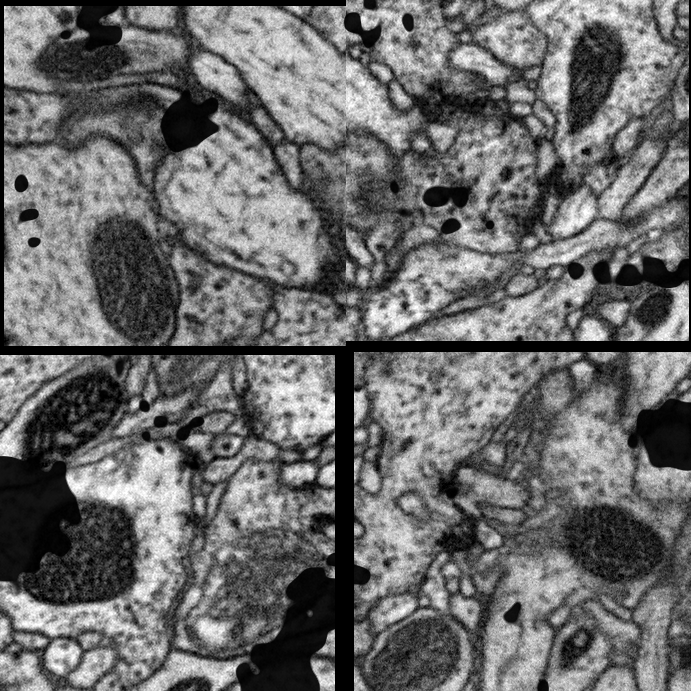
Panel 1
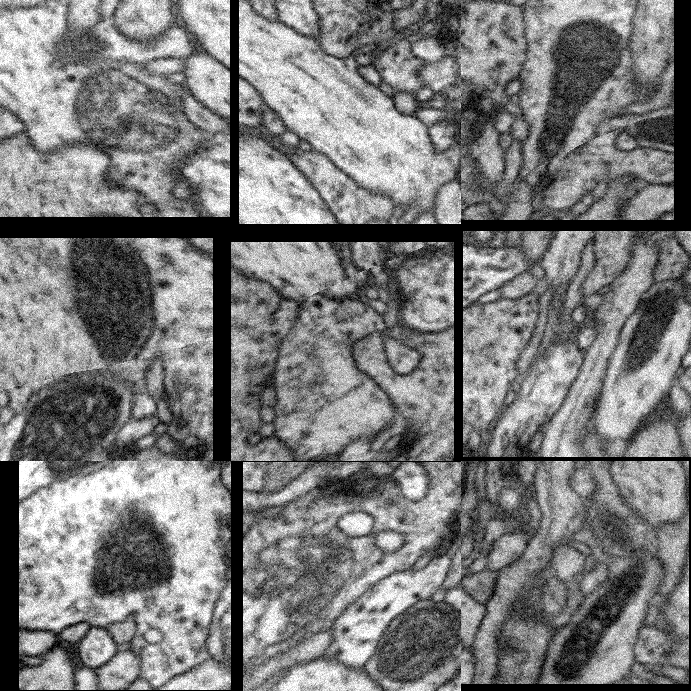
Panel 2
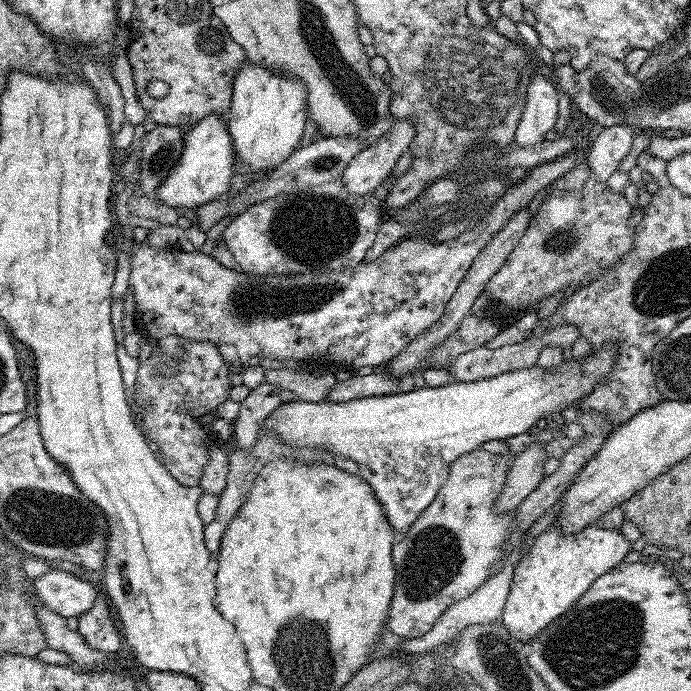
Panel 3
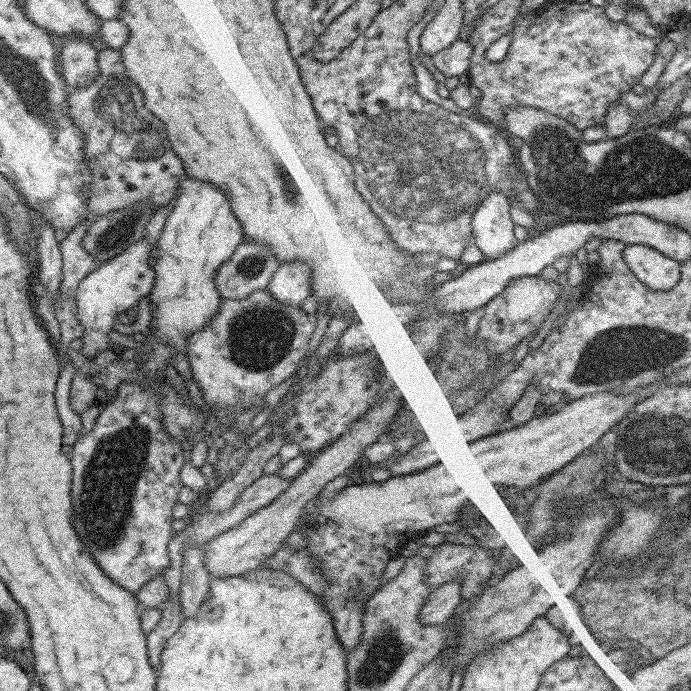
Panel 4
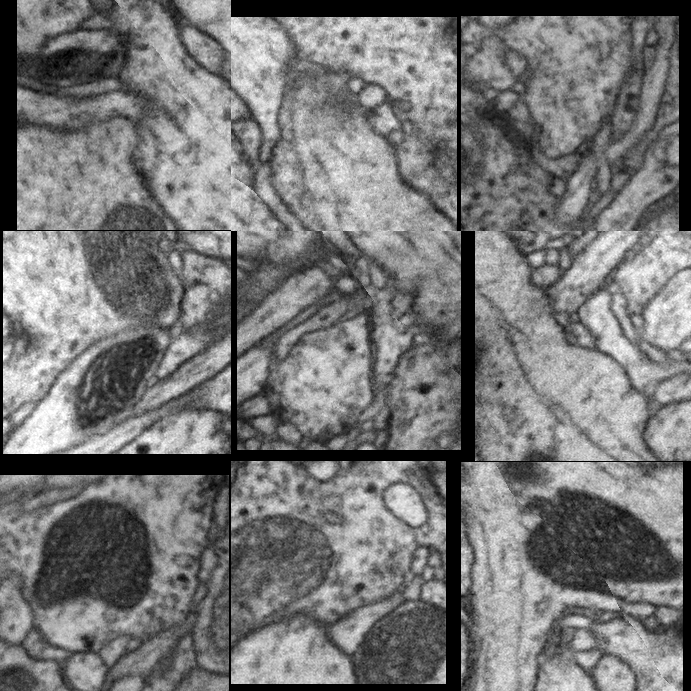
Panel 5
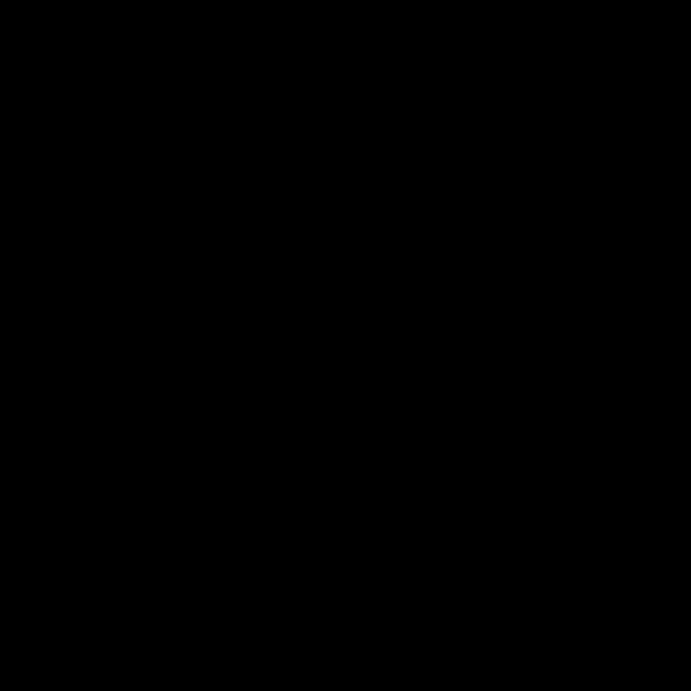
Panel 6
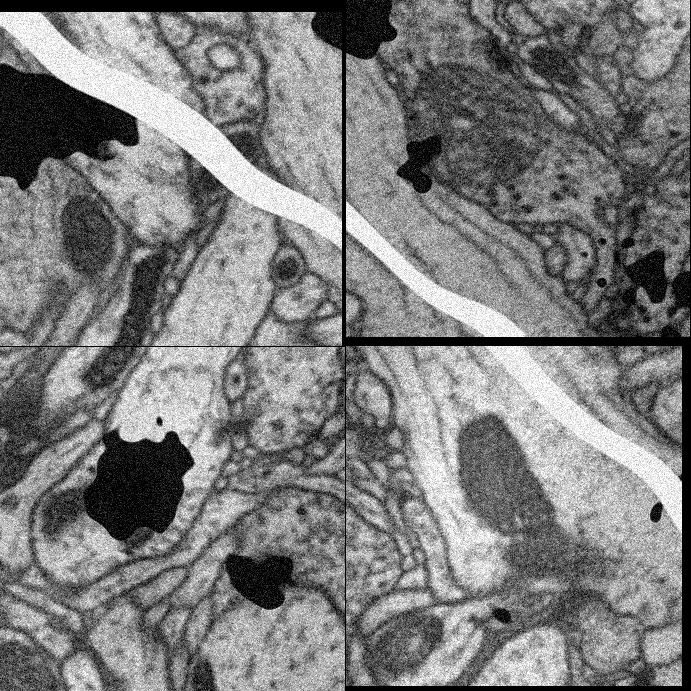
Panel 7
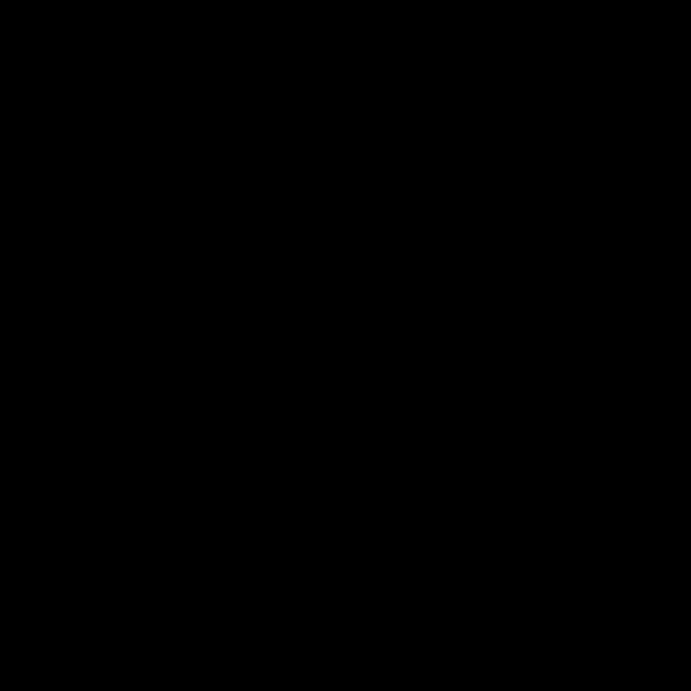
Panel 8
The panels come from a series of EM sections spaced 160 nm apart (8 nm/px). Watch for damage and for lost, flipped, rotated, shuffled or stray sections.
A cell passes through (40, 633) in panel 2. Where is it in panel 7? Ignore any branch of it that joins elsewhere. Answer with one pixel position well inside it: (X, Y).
(6, 530)

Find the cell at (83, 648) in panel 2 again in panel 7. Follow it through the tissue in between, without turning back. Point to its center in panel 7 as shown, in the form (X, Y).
(86, 686)

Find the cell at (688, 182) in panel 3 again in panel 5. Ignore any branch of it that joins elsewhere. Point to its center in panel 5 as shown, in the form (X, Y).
(684, 306)

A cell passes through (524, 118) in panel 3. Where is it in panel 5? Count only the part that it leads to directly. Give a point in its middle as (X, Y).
(595, 315)

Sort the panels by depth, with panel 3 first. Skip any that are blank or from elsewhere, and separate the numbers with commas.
3, 4, 7, 5, 1, 2

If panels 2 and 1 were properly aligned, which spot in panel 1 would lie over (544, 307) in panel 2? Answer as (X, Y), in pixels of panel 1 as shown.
(534, 313)

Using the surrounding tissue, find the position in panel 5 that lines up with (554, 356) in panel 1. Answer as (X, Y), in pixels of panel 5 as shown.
(552, 341)

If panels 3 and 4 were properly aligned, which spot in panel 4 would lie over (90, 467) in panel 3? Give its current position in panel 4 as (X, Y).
(30, 565)

